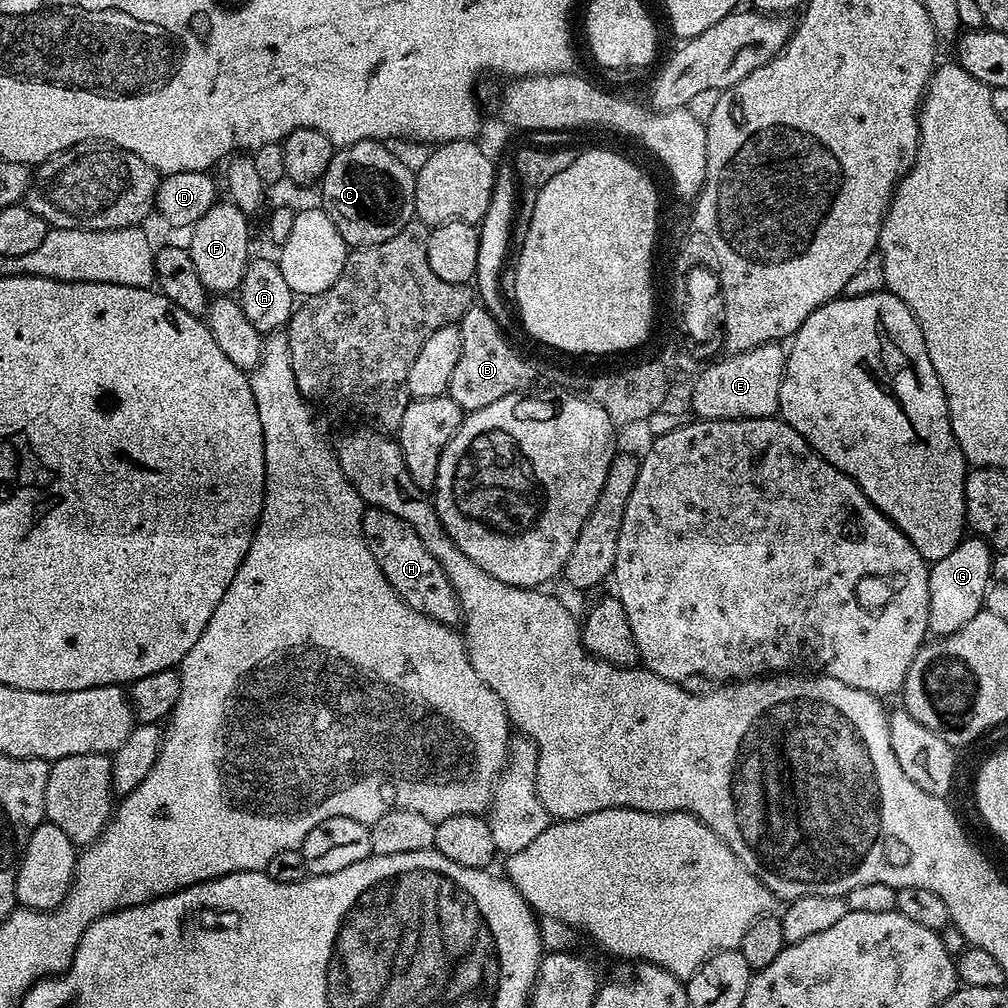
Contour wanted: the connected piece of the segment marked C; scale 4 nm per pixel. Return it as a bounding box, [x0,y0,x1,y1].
[318,140,416,249]

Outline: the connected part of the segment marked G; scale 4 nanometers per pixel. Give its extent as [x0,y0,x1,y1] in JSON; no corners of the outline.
[928,534,993,637]

